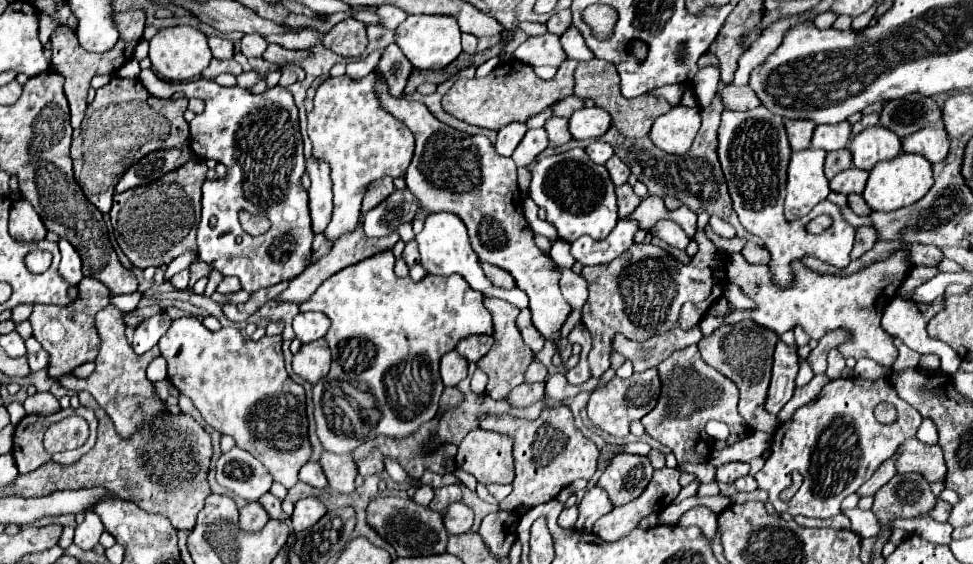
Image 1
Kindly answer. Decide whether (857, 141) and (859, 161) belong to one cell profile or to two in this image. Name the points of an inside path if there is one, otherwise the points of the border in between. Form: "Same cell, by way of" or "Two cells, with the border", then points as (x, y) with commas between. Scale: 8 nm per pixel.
Same cell, by way of (859, 151)

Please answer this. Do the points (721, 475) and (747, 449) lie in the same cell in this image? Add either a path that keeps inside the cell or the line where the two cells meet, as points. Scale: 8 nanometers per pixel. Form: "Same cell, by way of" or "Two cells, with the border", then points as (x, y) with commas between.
Two cells, with the border (716, 467), (728, 462), (735, 461), (750, 463)

